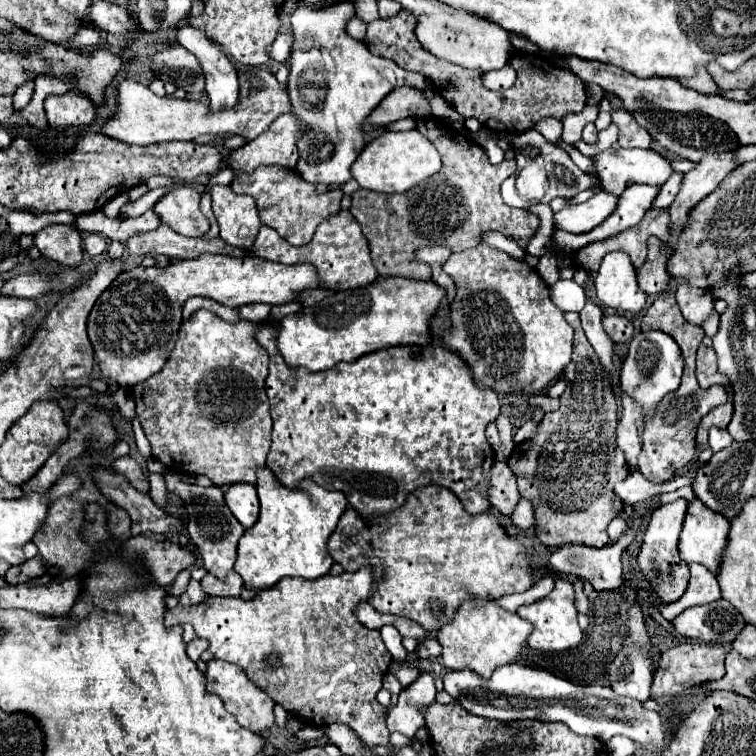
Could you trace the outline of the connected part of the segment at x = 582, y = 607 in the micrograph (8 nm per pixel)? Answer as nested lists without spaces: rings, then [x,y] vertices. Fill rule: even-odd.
[[[574,577],[572,583],[574,583],[574,595],[576,595],[576,599],[574,599],[576,609],[582,611],[582,613],[588,613],[588,599],[586,599],[586,595],[582,591],[582,581],[578,577]]]

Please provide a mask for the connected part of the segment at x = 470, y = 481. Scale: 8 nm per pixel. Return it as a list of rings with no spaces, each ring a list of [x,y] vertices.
[[[264,321],[256,331],[256,341],[270,355],[266,393],[274,421],[268,467],[284,487],[296,487],[300,479],[314,479],[326,489],[342,491],[348,503],[364,517],[398,509],[414,489],[436,483],[450,489],[472,515],[488,513],[490,467],[494,449],[488,445],[484,429],[500,413],[498,397],[492,389],[476,385],[466,363],[446,347],[388,347],[352,363],[338,363],[332,369],[312,373],[304,367],[292,369],[276,347],[278,325]]]

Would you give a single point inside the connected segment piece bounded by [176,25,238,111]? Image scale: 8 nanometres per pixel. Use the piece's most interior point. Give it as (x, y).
(221, 78)

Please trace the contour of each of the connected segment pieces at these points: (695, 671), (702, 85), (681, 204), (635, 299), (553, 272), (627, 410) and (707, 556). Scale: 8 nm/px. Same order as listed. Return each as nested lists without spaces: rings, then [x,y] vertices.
[[[686,641],[662,653],[658,673],[652,683],[652,697],[670,699],[680,695],[682,691],[696,687],[710,679],[720,679],[724,675],[724,657],[726,647],[720,643],[702,643],[702,641]]]
[[[698,67],[696,73],[692,77],[686,79],[678,79],[684,87],[690,87],[690,89],[696,89],[700,93],[708,93],[708,95],[716,95],[718,93],[718,85],[712,81],[712,77],[708,75],[708,71],[704,67]]]
[[[724,151],[716,155],[704,155],[702,161],[696,163],[692,171],[684,175],[682,189],[676,195],[674,203],[668,207],[670,217],[672,217],[672,233],[678,235],[682,227],[688,221],[690,209],[704,199],[708,193],[712,193],[718,183],[736,167],[736,157],[734,151]]]
[[[608,253],[596,275],[598,299],[612,309],[640,313],[646,307],[646,293],[638,287],[636,269],[626,253]]]
[[[548,251],[544,257],[540,257],[536,265],[536,273],[544,279],[546,285],[554,285],[558,281],[558,267],[556,267],[554,251]]]
[[[622,395],[622,407],[624,407],[624,413],[622,413],[622,419],[618,423],[618,447],[624,451],[626,455],[626,461],[630,465],[630,469],[634,471],[636,469],[636,457],[642,449],[642,443],[638,439],[638,419],[642,417],[642,407],[630,397],[630,395]]]
[[[694,497],[688,503],[684,527],[680,533],[680,557],[684,557],[684,561],[702,563],[712,573],[716,573],[726,547],[728,529],[730,523],[726,517],[708,509],[698,501],[698,497]]]

